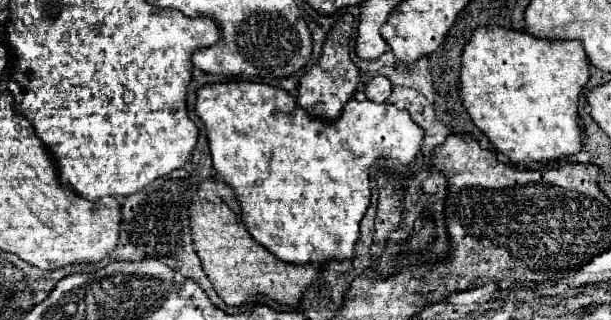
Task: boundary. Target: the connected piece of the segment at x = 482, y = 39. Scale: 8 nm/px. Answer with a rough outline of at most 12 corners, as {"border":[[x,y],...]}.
{"border":[[479,26],[461,54],[473,124],[513,164],[581,150],[575,40]]}

